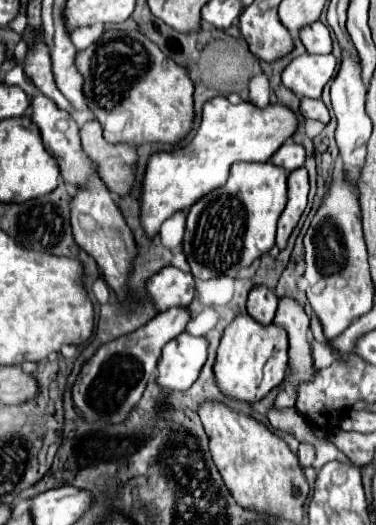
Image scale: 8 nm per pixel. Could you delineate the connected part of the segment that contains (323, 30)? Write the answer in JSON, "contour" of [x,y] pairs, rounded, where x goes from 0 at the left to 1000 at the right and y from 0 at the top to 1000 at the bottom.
{"contour":[[[840,40],[830,48],[814,48],[798,59],[798,74],[803,74],[819,101],[878,101],[883,97],[878,55],[851,40]]]}

